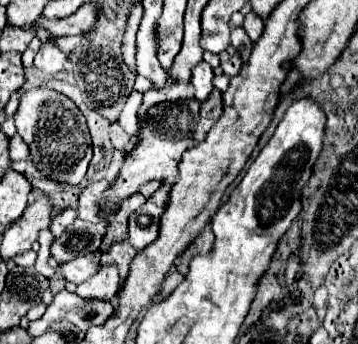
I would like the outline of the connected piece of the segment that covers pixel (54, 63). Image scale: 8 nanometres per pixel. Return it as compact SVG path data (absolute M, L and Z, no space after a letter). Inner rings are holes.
M42 45L36 59L34 59L34 67L44 71L44 73L60 73L64 67L66 55L56 49L54 45Z

